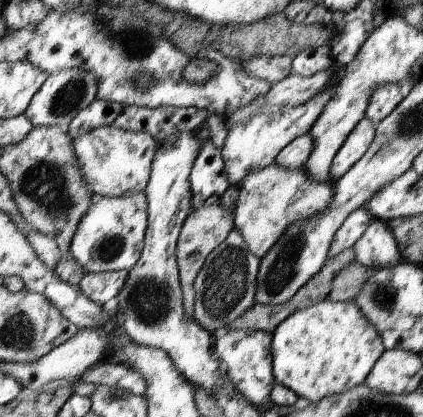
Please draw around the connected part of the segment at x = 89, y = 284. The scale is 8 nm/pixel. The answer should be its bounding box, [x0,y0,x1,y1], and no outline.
[78,271,129,305]

